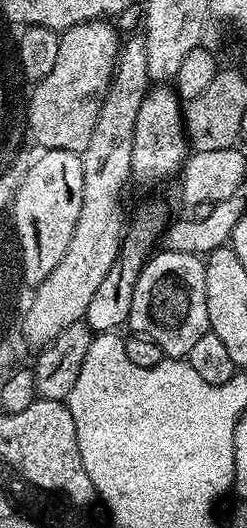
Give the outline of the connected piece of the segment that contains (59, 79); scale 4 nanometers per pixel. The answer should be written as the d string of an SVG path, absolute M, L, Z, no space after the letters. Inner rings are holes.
M106 19L90 20L66 29L59 38L53 70L32 87L35 89L29 92L26 106L59 106L63 110L63 126L97 126L97 114L111 85L121 47L121 36L111 24L114 23ZM65 114L73 114L71 124L65 124Z

